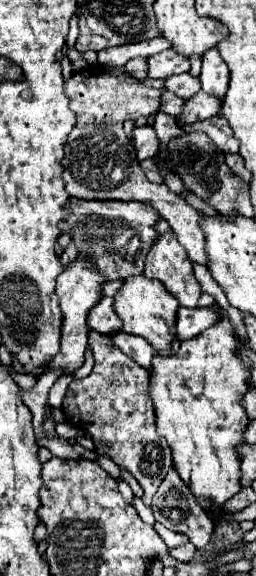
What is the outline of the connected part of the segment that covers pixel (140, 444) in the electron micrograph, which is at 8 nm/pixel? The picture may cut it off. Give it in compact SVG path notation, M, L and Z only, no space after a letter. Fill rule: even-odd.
M89 330L89 348L95 358L93 372L87 378L69 384L63 412L69 422L73 422L73 418L93 418L87 424L87 432L95 442L95 450L99 454L109 454L119 466L125 466L143 488L143 502L151 504L153 492L157 490L157 484L161 484L173 460L169 446L155 430L155 410L147 390L149 372L115 348L109 336L95 330Z

